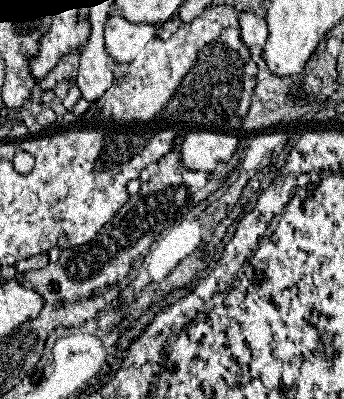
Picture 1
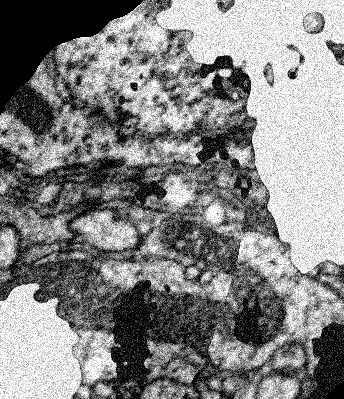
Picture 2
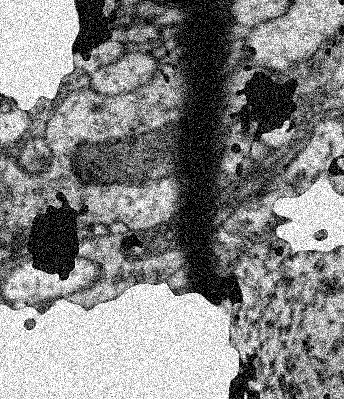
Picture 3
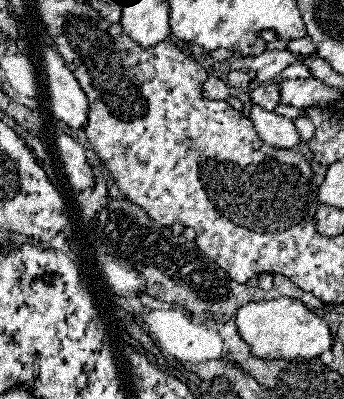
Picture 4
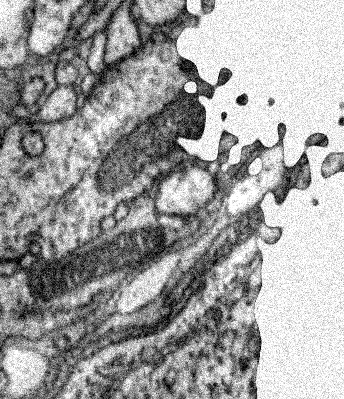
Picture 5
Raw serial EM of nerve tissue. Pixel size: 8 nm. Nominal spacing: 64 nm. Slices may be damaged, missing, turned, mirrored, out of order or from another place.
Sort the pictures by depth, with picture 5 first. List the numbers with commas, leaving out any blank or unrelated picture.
5, 1, 3, 2, 4

